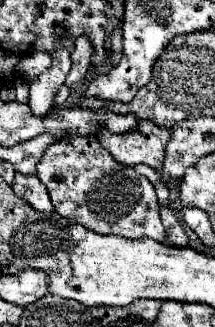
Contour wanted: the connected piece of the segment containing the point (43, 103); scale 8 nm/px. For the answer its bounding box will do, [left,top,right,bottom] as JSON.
[29,46,71,116]

